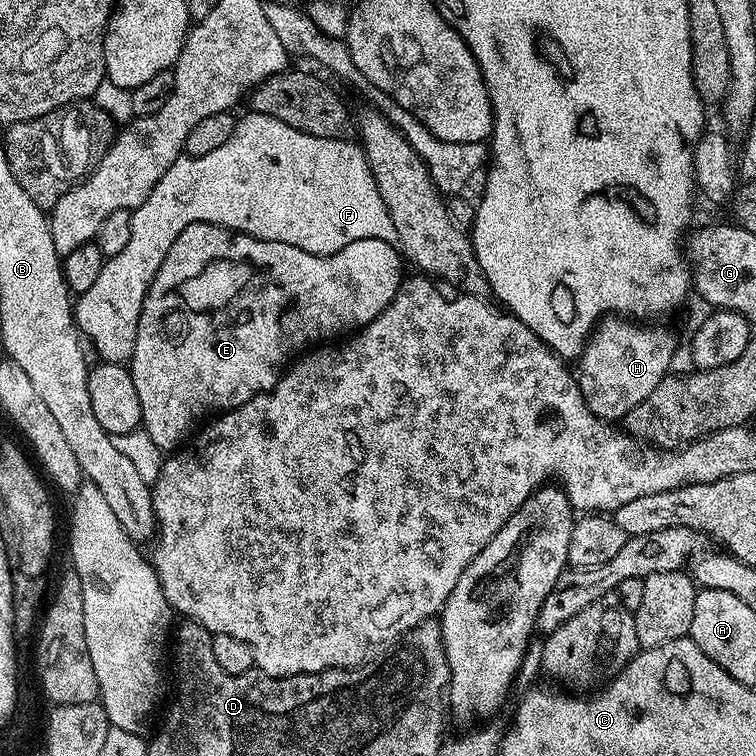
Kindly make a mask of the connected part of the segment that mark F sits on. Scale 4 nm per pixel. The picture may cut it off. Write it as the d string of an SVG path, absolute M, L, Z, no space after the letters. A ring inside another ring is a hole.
M249 111L247 115L244 117L241 115L237 119L234 126L234 134L230 134L230 138L223 146L218 146L218 150L210 150L210 154L202 154L201 156L184 154L181 155L180 159L174 161L170 166L170 170L166 170L166 174L162 174L162 178L158 178L158 182L154 186L154 190L150 190L146 202L142 202L138 207L132 209L130 242L127 244L126 250L122 250L122 254L114 254L107 257L98 280L94 282L94 286L90 286L90 290L79 293L78 299L74 304L76 326L86 337L87 343L89 345L92 343L96 347L96 352L100 355L97 357L101 361L109 364L124 364L131 361L138 318L140 317L140 311L144 305L150 282L154 282L154 274L158 274L158 266L162 266L170 246L178 238L178 234L182 234L182 230L186 230L186 226L191 224L217 224L219 228L244 232L246 235L253 236L259 240L286 242L290 246L298 246L298 250L313 252L315 256L329 256L346 246L350 246L350 242L358 242L362 238L395 241L394 222L390 222L390 214L386 210L386 202L382 202L382 194L378 194L378 186L374 182L374 174L370 170L368 160L364 157L364 149L360 147L359 143L353 142L351 139L331 140L330 138L311 136L302 130L294 130L294 126L286 126L286 122L278 122L278 118L270 118L266 114Z

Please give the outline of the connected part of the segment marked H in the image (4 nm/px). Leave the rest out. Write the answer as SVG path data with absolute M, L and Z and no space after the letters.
M609 314L596 325L596 329L588 338L588 345L578 358L578 383L580 393L586 402L586 406L599 420L609 422L623 421L634 406L648 398L660 381L671 371L670 364L676 350L676 340L673 334L658 326L633 322L628 318L621 318L615 314Z

